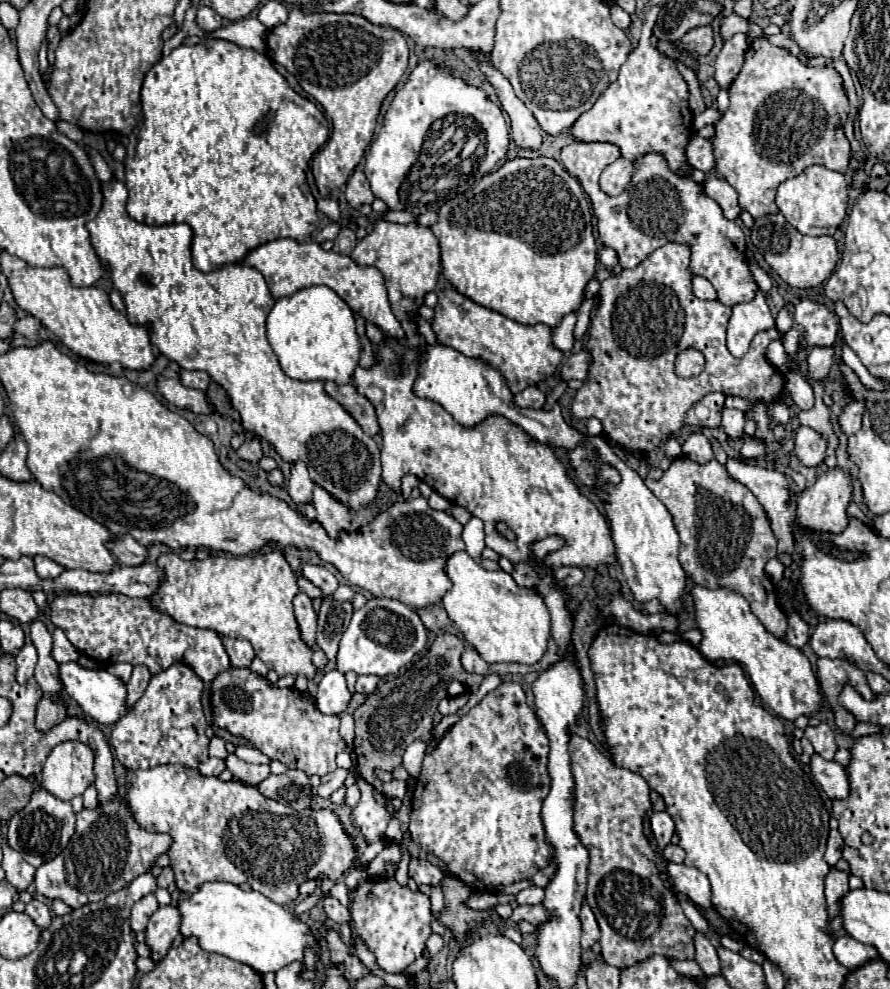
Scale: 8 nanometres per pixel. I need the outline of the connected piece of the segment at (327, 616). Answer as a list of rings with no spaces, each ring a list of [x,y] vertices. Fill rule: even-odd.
[[[325,598],[317,612],[317,646],[325,652],[327,664],[323,672],[335,670],[335,654],[343,632],[349,626],[353,608],[351,602],[341,602],[335,598]]]

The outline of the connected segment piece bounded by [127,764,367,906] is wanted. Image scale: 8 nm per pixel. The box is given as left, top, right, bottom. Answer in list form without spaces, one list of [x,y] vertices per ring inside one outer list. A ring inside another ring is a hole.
[[[167,764],[167,766],[157,766],[157,768],[149,768],[149,770],[127,770],[127,802],[135,814],[135,820],[141,824],[141,828],[145,830],[155,830],[155,832],[169,832],[171,838],[173,838],[173,844],[171,844],[171,850],[169,850],[169,858],[171,858],[171,868],[175,872],[175,884],[179,890],[183,890],[185,894],[191,894],[195,892],[203,882],[213,882],[213,880],[219,880],[219,882],[231,882],[231,884],[243,884],[243,882],[249,882],[253,886],[253,890],[261,892],[263,896],[267,896],[269,900],[273,900],[275,904],[291,904],[295,898],[297,898],[297,888],[307,882],[307,880],[317,880],[319,876],[323,878],[329,878],[333,882],[337,882],[343,872],[351,872],[351,870],[365,870],[367,864],[361,862],[361,852],[355,844],[355,838],[351,834],[347,834],[343,830],[343,824],[341,820],[337,818],[337,814],[333,810],[293,810],[285,804],[279,804],[275,800],[269,800],[265,796],[261,796],[261,792],[255,788],[255,786],[249,786],[245,782],[239,782],[239,780],[231,780],[231,782],[223,782],[221,778],[213,776],[213,778],[207,778],[207,776],[201,776],[201,772],[193,770],[193,768],[185,768],[183,764]]]

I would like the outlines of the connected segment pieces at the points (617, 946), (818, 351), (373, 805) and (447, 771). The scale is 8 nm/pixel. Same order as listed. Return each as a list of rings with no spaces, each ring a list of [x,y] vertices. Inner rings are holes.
[[[571,736],[571,772],[575,778],[575,832],[583,846],[589,850],[589,884],[587,884],[587,902],[601,928],[601,956],[609,966],[619,970],[635,966],[641,960],[647,960],[653,954],[661,954],[669,960],[693,960],[695,958],[695,928],[683,914],[681,904],[675,894],[665,886],[659,876],[655,858],[645,834],[643,834],[643,814],[651,808],[649,784],[635,772],[619,768],[613,760],[593,746],[589,740]]]
[[[833,346],[811,348],[809,356],[807,356],[809,376],[817,378],[817,380],[825,380],[829,370],[831,370],[831,366],[833,366],[833,356],[835,356],[835,348]]]
[[[359,780],[359,786],[361,786],[361,800],[351,816],[353,816],[355,824],[359,826],[359,830],[365,834],[367,842],[373,842],[377,838],[385,836],[385,828],[387,828],[391,816],[381,804],[375,802],[371,784],[365,784],[365,780]]]
[[[503,682],[499,688],[495,688],[493,692],[489,692],[477,706],[473,706],[467,716],[465,722],[457,722],[435,746],[435,750],[425,756],[423,760],[423,772],[417,778],[417,786],[413,792],[413,810],[411,810],[411,822],[409,822],[409,832],[413,836],[413,840],[423,848],[423,852],[433,852],[435,856],[439,856],[447,868],[461,878],[465,884],[469,884],[475,892],[487,892],[491,888],[497,886],[507,886],[519,880],[527,880],[531,878],[537,870],[549,866],[551,862],[551,846],[545,842],[545,830],[543,830],[543,822],[541,822],[541,806],[543,800],[549,794],[549,774],[547,774],[547,756],[549,756],[549,740],[545,736],[545,730],[541,728],[535,712],[527,706],[525,702],[525,692],[521,688],[521,684],[517,682]]]

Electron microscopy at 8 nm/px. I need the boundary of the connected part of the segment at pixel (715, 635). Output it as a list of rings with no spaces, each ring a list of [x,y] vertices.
[[[695,584],[691,588],[691,596],[695,604],[697,626],[701,630],[699,652],[707,660],[739,662],[747,670],[749,680],[753,682],[759,696],[771,706],[777,716],[789,722],[793,722],[801,714],[807,716],[819,710],[819,684],[805,654],[769,634],[757,620],[757,616],[751,612],[747,600],[741,594],[729,588],[711,590]]]

